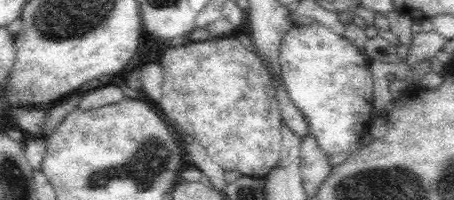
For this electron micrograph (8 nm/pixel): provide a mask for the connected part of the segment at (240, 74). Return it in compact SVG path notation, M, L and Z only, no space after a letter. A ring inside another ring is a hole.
M218 36L206 41L174 42L157 60L163 72L160 112L176 136L189 136L206 151L214 164L250 178L265 179L281 157L281 114L270 72L253 48L245 48L237 38Z

